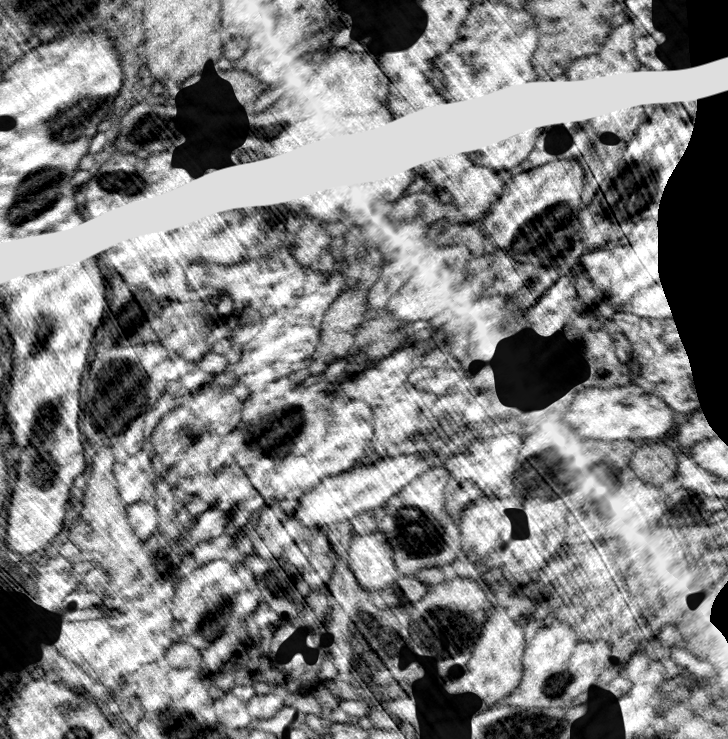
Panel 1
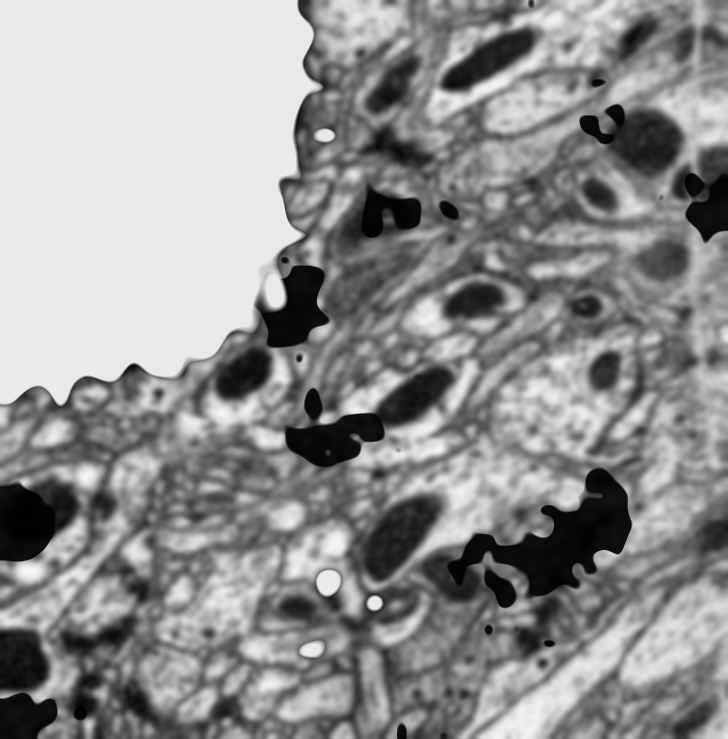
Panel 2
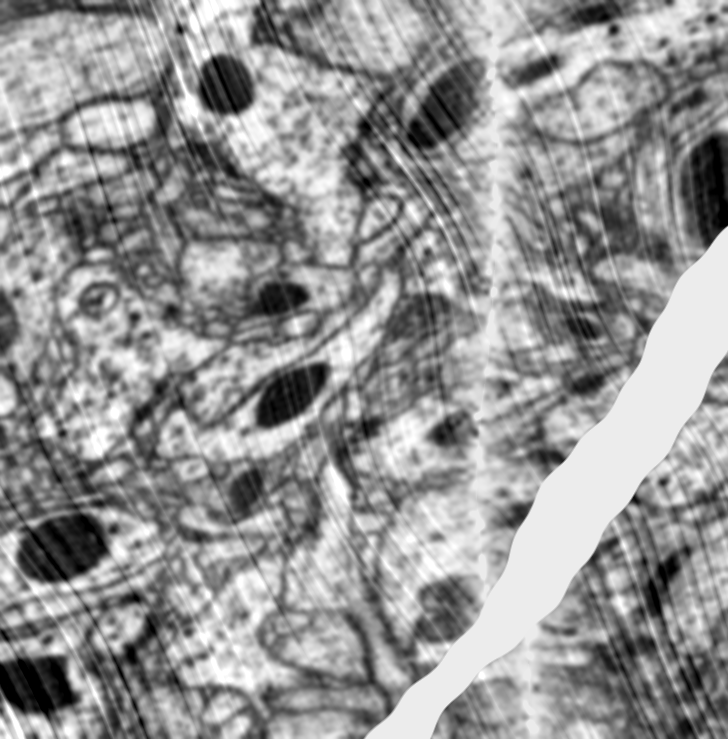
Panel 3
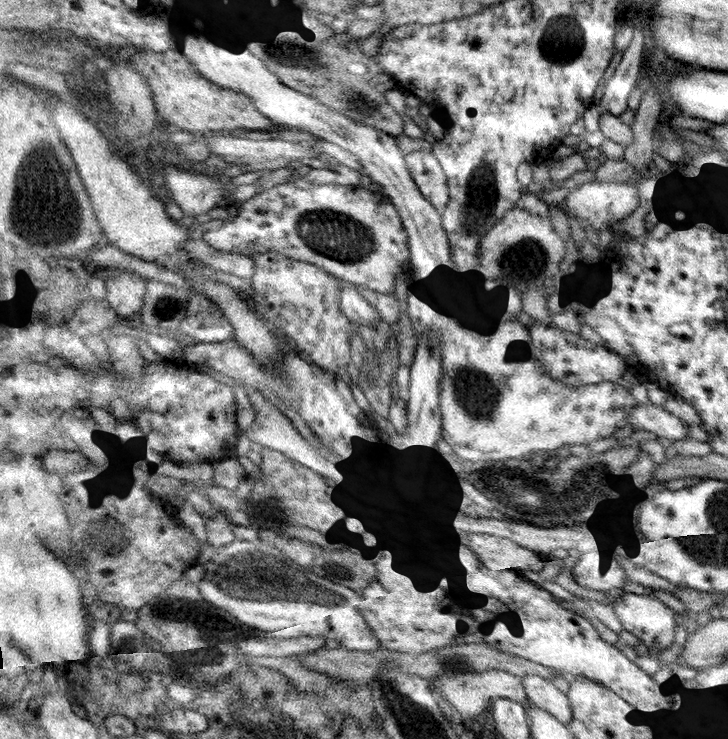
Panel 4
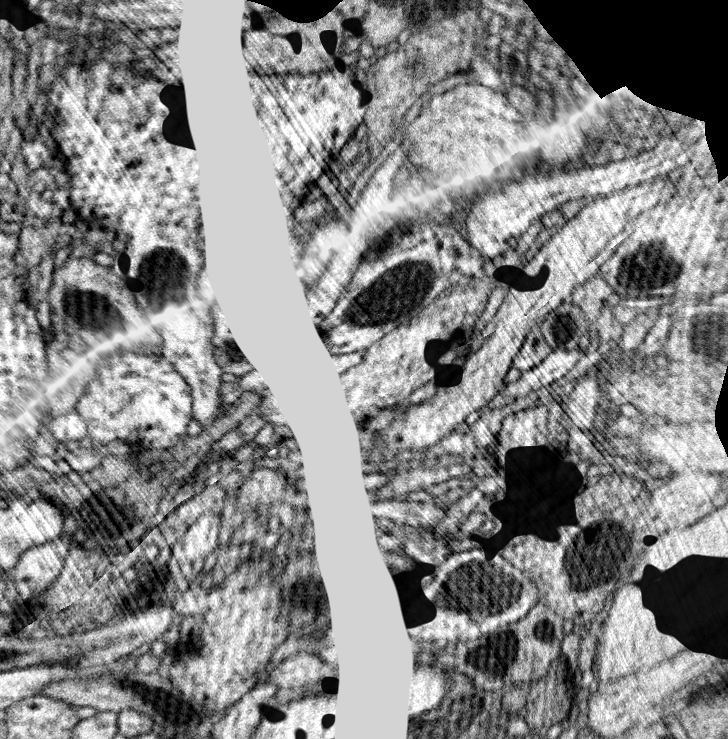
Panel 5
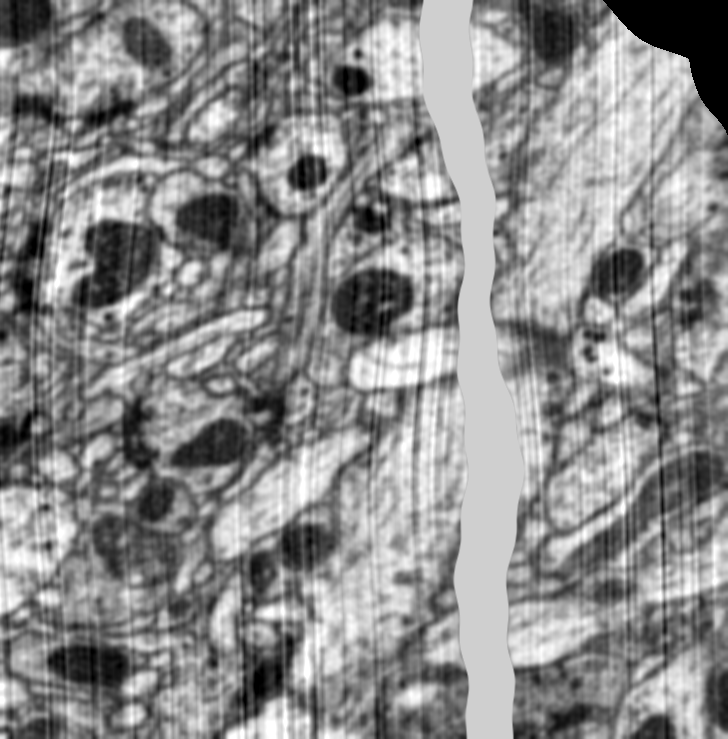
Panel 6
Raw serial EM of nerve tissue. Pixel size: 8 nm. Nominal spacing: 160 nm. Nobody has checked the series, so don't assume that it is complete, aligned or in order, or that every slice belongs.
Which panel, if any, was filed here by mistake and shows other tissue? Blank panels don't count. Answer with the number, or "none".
1

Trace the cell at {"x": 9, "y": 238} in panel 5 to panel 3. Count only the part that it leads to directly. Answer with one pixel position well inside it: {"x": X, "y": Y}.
{"x": 217, "y": 270}

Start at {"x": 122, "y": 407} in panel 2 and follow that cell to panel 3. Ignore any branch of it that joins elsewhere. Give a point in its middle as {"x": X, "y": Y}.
{"x": 286, "y": 406}

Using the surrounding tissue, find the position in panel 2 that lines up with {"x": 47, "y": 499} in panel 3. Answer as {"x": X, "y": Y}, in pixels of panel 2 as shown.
{"x": 31, "y": 450}

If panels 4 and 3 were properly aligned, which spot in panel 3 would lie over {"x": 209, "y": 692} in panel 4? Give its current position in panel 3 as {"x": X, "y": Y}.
{"x": 569, "y": 711}

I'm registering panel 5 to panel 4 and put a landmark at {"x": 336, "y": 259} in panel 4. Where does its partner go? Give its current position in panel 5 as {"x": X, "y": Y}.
{"x": 401, "y": 320}

